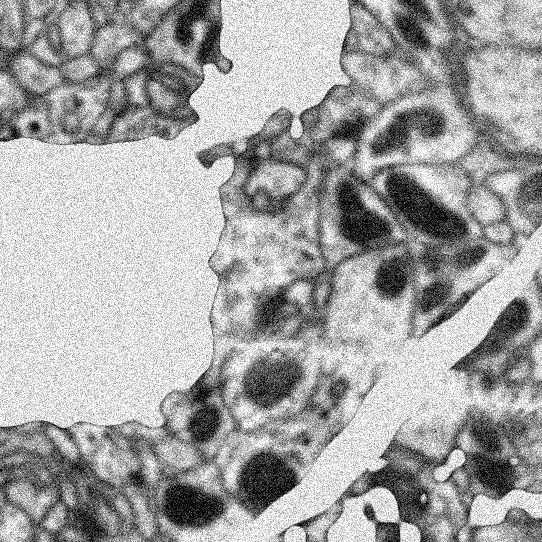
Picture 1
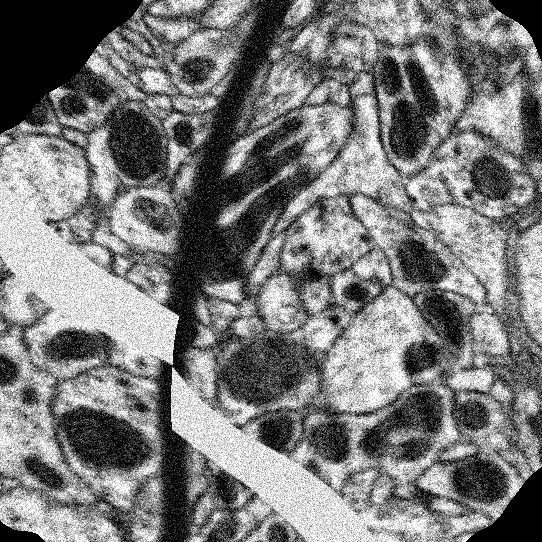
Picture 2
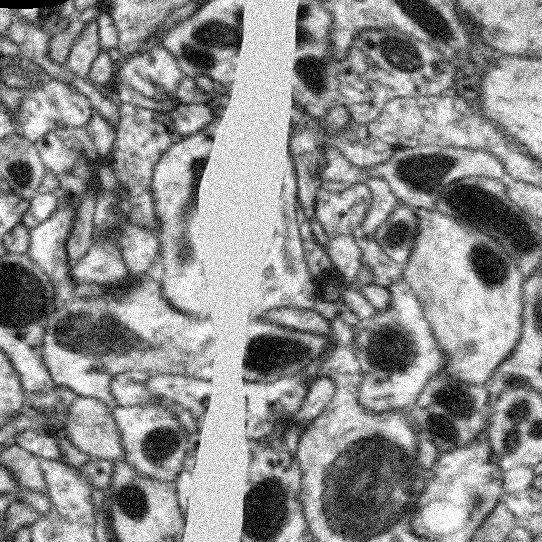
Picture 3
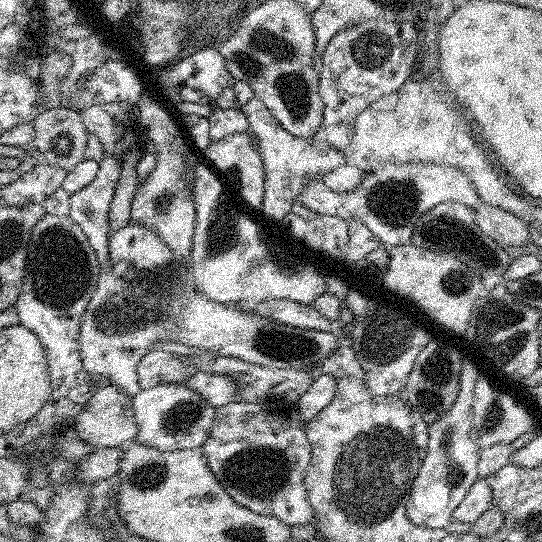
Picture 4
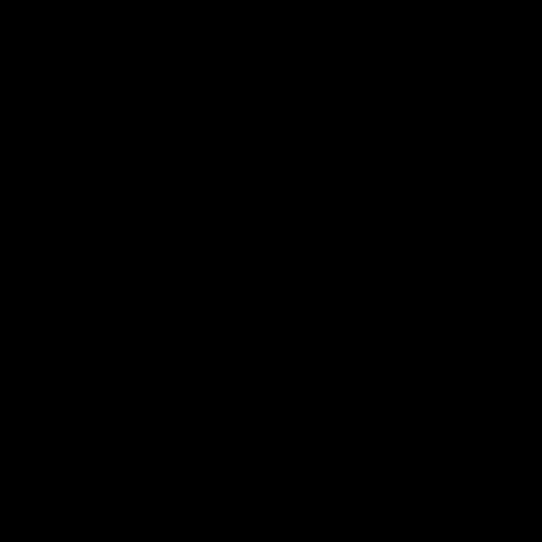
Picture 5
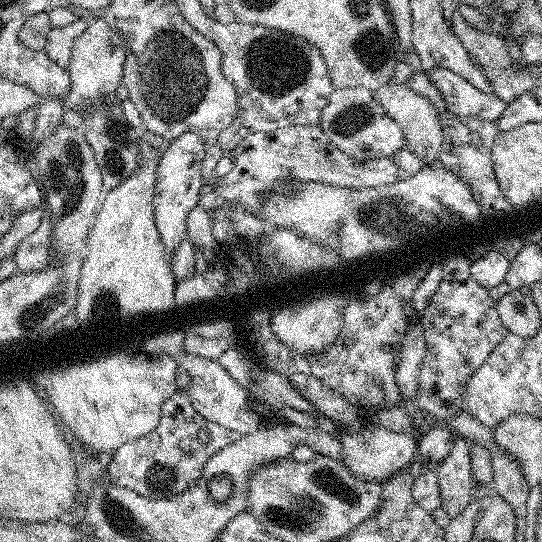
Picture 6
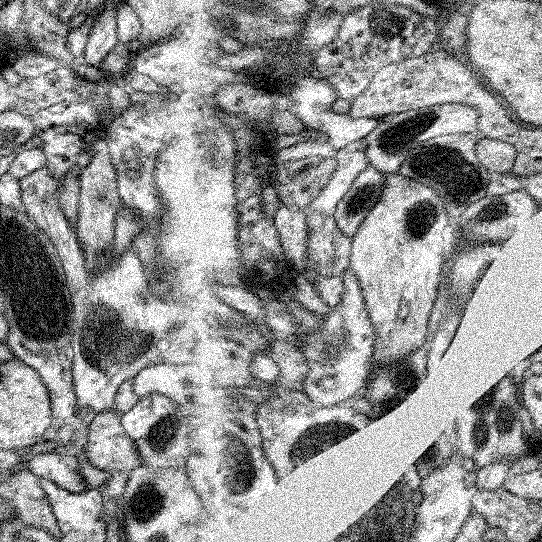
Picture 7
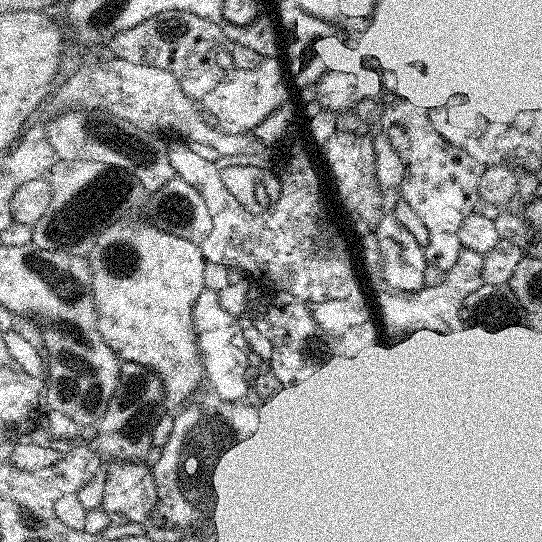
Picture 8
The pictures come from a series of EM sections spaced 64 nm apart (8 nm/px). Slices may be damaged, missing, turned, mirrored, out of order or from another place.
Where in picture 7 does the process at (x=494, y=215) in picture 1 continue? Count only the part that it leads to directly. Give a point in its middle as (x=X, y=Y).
(x=498, y=157)

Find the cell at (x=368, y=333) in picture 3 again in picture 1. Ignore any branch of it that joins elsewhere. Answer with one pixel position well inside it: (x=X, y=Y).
(x=276, y=463)

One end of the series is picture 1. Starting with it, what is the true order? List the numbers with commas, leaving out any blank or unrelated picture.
1, 8, 6, 7, 3, 4, 2

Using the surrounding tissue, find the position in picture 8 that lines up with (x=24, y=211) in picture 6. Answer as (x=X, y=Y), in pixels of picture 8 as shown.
(x=25, y=367)

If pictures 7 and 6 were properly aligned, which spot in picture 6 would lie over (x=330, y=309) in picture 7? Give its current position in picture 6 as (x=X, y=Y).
(x=187, y=242)

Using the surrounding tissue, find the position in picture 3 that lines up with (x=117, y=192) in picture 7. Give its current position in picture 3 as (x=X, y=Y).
(x=125, y=224)

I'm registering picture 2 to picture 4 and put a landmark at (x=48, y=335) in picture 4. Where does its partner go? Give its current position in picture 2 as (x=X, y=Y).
(x=101, y=177)

